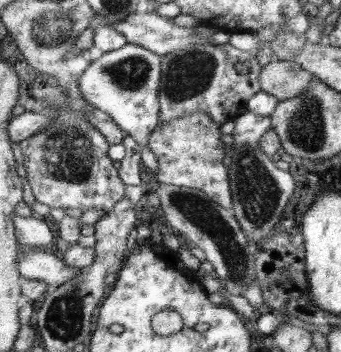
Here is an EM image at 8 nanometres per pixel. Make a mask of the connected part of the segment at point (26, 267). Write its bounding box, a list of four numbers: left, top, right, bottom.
[19,248,80,288]

